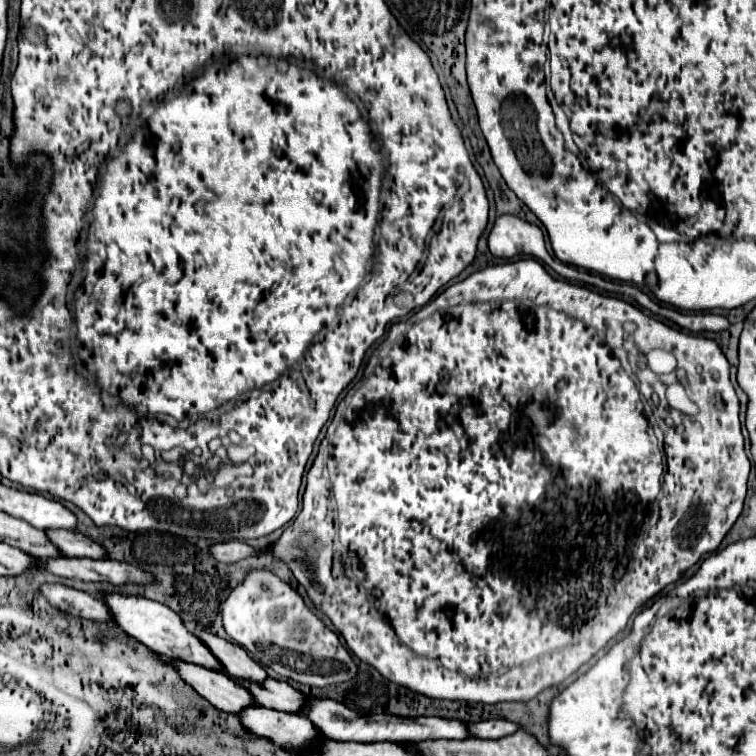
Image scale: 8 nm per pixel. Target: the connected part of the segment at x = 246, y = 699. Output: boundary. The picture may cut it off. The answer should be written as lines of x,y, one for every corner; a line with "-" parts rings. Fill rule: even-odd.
181,661
169,663
177,663
181,677
185,677
185,681
189,681
189,685
219,711
239,715
243,709
257,705
251,691
235,683
225,673
213,673
209,669
201,669
199,665
183,665

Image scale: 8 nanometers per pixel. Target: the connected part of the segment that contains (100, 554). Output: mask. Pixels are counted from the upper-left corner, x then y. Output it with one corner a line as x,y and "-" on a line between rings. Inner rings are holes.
47,531
49,539
69,557
89,557
89,559
107,559
107,549
79,531

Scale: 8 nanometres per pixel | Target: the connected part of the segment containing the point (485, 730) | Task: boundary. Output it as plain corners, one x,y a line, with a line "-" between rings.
491,719
481,723
471,723
469,729
473,729
473,737
479,737
479,739
501,739
519,731
521,725
507,719

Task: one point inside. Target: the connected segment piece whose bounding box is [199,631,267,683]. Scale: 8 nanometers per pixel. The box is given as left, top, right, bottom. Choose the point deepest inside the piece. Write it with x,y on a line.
235,659

